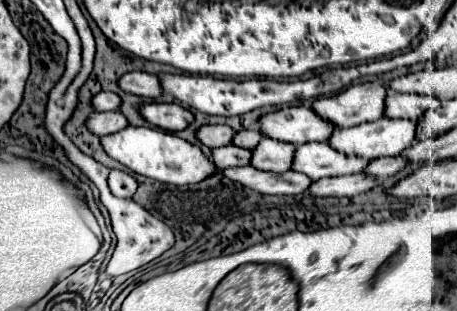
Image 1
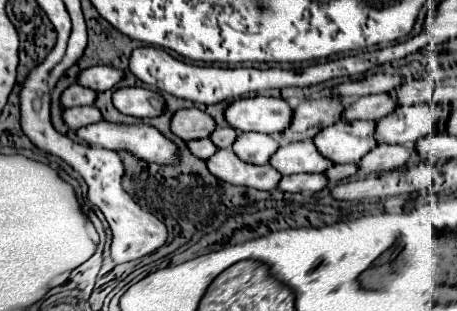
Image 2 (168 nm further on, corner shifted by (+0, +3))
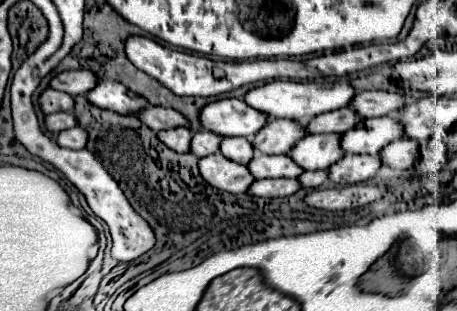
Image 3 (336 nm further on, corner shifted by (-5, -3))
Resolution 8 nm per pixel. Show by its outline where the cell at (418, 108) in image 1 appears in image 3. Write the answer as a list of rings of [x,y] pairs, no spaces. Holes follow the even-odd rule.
[[[342,107],[336,111],[324,113],[324,115],[316,115],[314,119],[310,119],[304,125],[304,131],[310,135],[314,135],[314,133],[344,133],[344,131],[356,127],[356,123],[358,123],[356,113],[348,107]]]

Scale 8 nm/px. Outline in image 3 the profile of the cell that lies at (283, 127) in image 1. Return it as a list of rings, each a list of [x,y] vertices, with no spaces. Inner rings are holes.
[[[218,99],[204,105],[200,111],[200,125],[220,137],[248,137],[250,139],[256,135],[256,131],[260,131],[260,127],[264,127],[264,123],[266,123],[266,115],[248,107],[242,99]]]

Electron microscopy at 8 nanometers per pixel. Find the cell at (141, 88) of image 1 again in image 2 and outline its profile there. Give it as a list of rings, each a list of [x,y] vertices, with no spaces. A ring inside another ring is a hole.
[[[89,67],[79,75],[79,85],[95,91],[107,91],[115,87],[119,81],[123,81],[125,77],[127,77],[125,71],[115,67]]]

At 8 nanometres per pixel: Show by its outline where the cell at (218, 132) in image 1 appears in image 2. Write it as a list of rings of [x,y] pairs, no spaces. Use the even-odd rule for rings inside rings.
[[[181,109],[173,115],[171,131],[181,137],[183,141],[207,139],[215,131],[215,119],[201,109]]]

